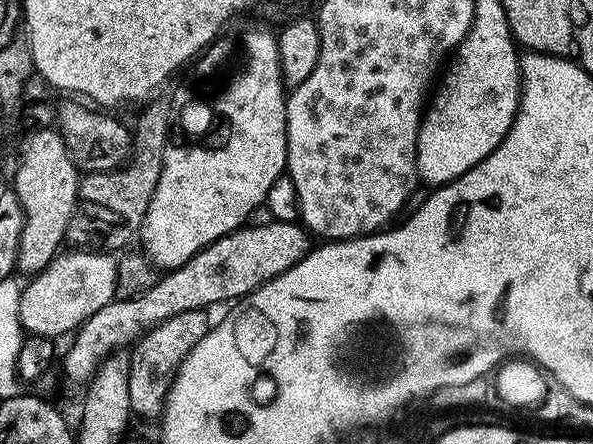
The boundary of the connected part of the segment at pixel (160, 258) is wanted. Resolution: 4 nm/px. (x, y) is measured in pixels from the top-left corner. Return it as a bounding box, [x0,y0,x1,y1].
[138,101,288,272]

